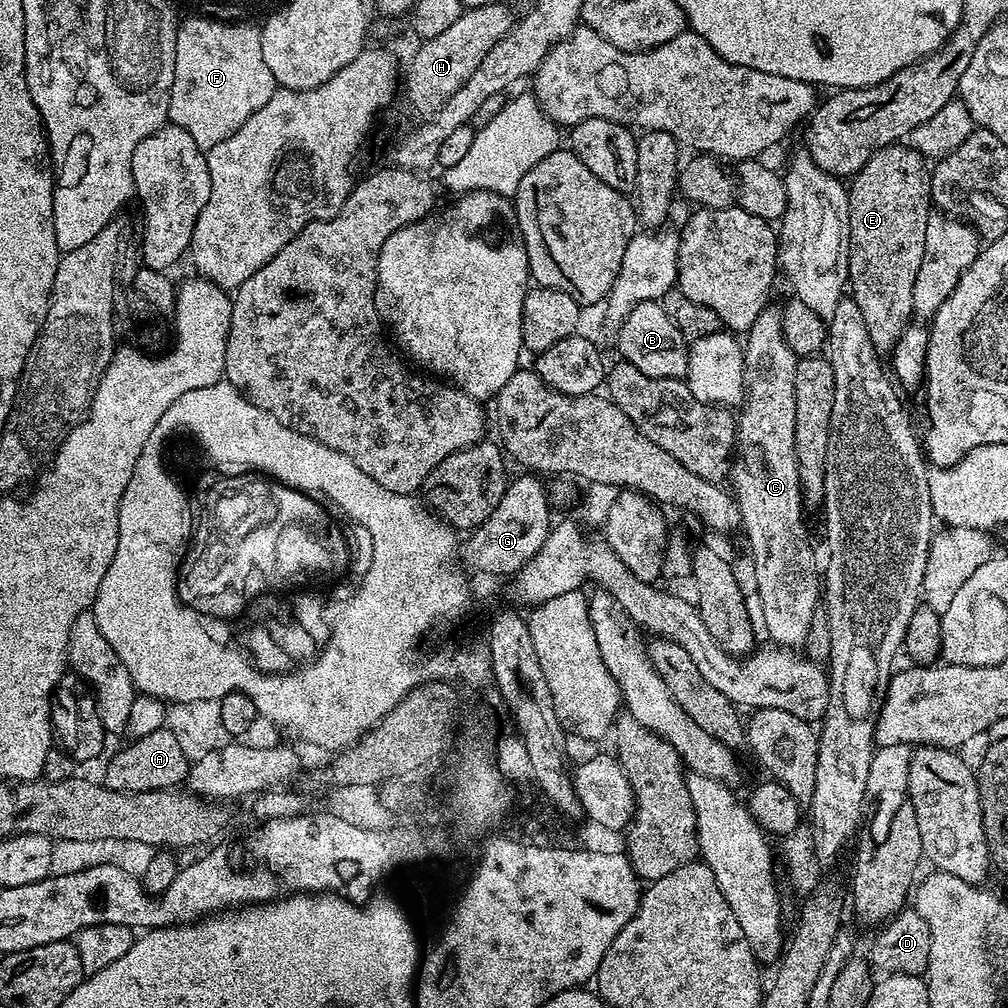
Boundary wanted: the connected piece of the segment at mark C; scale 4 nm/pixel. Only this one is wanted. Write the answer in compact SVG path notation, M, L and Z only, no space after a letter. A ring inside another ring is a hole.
M769 306L754 318L754 326L746 334L744 350L744 399L739 405L736 416L736 451L734 459L730 465L730 491L736 498L736 505L740 508L740 522L742 532L748 535L748 544L752 547L752 560L756 563L756 596L760 599L760 616L764 619L764 628L768 631L768 636L773 645L783 646L789 650L796 650L803 645L806 634L810 630L810 622L818 615L818 609L822 604L822 572L816 568L816 556L812 553L812 548L807 544L807 536L804 534L804 512L806 505L804 494L800 491L800 475L798 474L798 454L794 450L794 390L795 390L795 368L798 356L792 352L787 344L787 339L783 334L783 322L781 320L781 309Z

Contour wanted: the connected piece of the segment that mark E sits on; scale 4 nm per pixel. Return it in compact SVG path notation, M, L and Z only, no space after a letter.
M904 142L888 145L878 150L862 166L862 170L851 177L848 188L850 202L850 250L848 251L848 283L851 299L862 310L866 321L866 332L877 353L888 354L896 347L898 338L908 329L913 319L914 282L922 266L924 247L928 237L930 220L928 208L932 203L932 178L925 157Z

